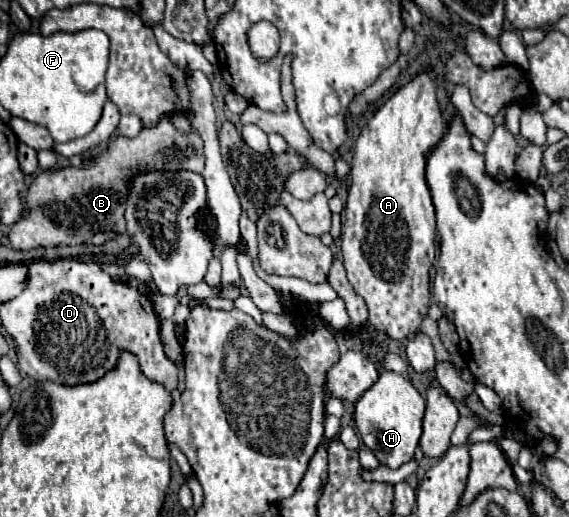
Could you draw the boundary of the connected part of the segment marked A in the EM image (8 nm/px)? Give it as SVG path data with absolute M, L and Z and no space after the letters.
M429 67L415 75L407 85L399 87L385 101L385 105L361 129L355 143L341 233L343 265L355 293L367 303L369 323L379 333L385 333L395 341L413 337L431 305L430 269L436 260L437 231L435 207L425 179L425 169L427 153L435 149L445 131L445 119L437 103L437 73Z

